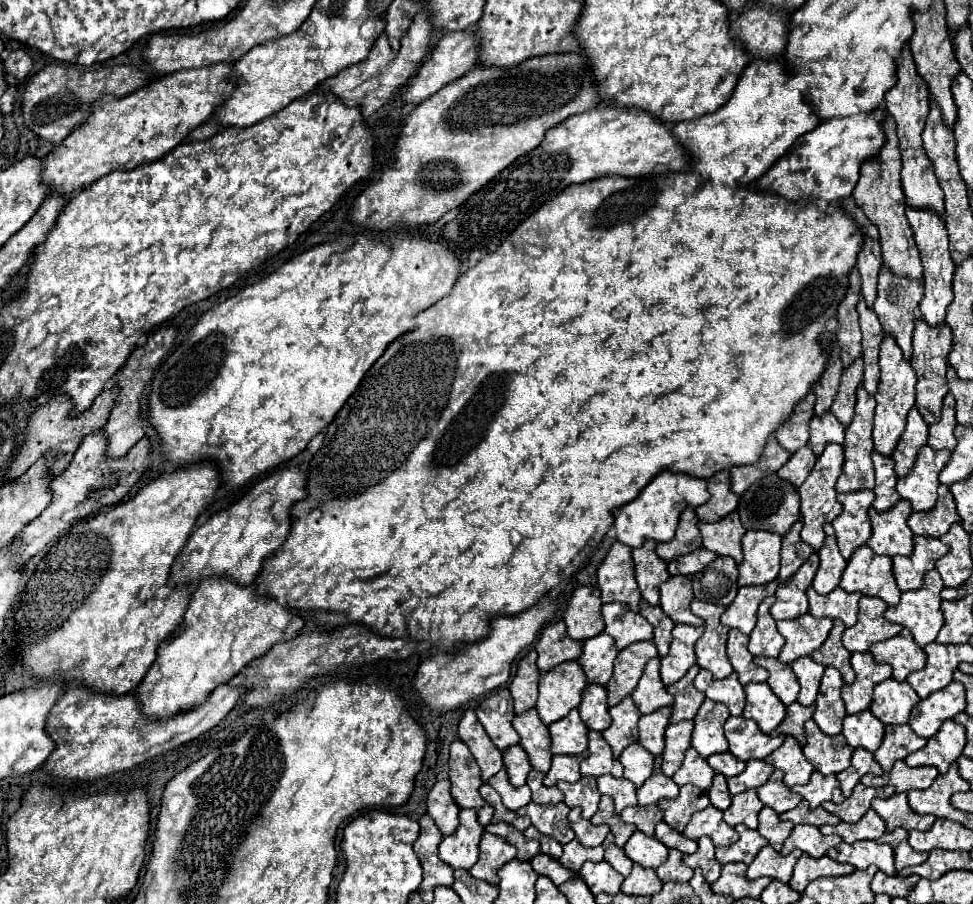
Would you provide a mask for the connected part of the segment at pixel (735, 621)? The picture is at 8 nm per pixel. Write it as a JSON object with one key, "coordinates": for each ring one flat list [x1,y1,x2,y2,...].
{"coordinates":[[739,587,735,601,721,615,721,623,729,629,739,629,743,635,749,635,755,627,755,613,763,599,765,587]]}

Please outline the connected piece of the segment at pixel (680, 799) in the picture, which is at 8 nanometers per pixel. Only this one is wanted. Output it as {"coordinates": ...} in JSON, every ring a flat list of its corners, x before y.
{"coordinates":[[683,785,679,795,675,799,663,799,659,803,659,809,663,811,663,821,671,825,675,831,683,833,685,827,689,825,691,817,697,811,707,809,711,803,707,799,707,791,693,787,693,785]]}

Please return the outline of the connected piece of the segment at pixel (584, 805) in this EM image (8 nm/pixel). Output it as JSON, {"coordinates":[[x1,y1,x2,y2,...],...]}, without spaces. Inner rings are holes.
{"coordinates":[[581,777,577,783,565,783,559,781,557,787,563,791,567,807,581,807,583,819,591,819,597,811,601,793,597,791,597,783,593,777]]}

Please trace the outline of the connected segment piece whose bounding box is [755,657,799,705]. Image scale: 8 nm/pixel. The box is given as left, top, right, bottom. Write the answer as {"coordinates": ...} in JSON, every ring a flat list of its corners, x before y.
{"coordinates":[[755,657,755,663,769,671,769,687,771,691,783,701,783,705,791,705,797,699,799,693,799,681,791,669,791,665,783,665,777,659,769,657]]}

